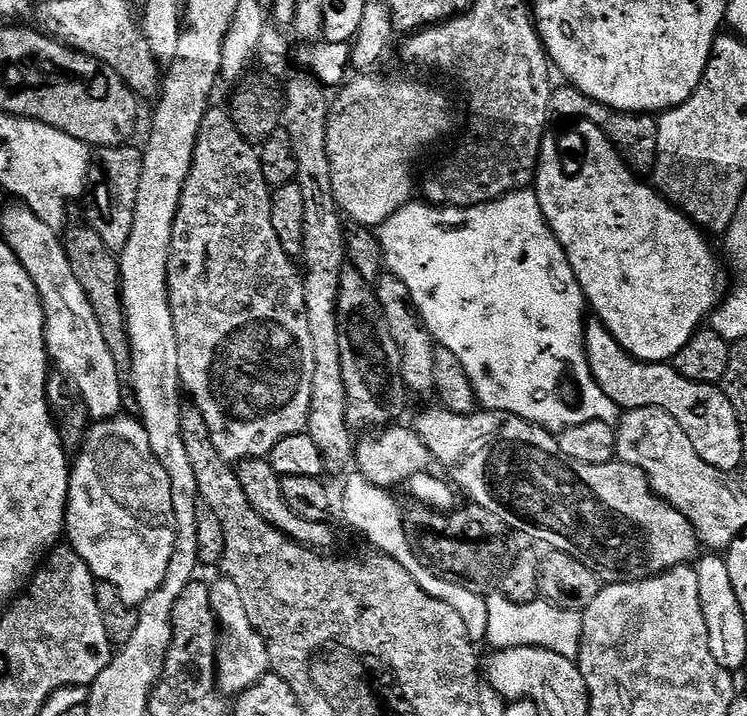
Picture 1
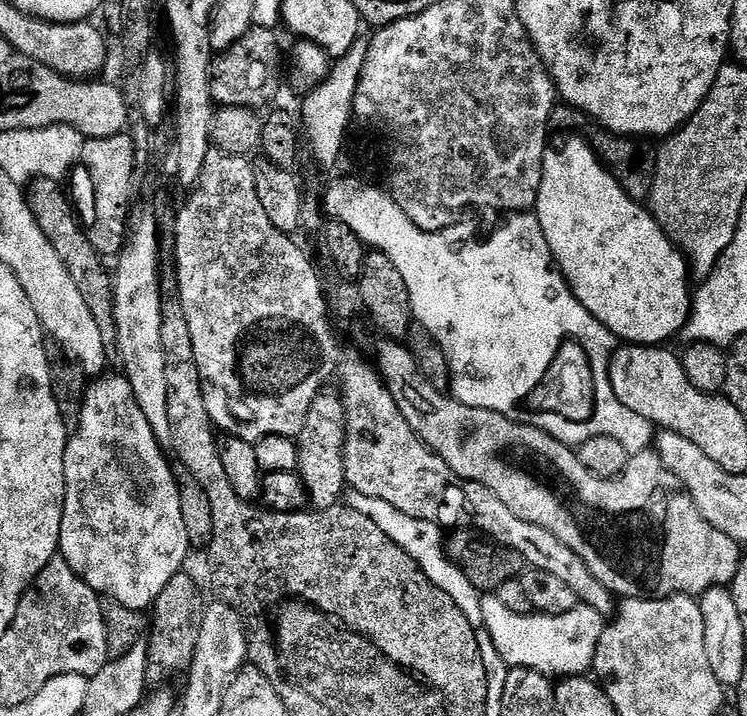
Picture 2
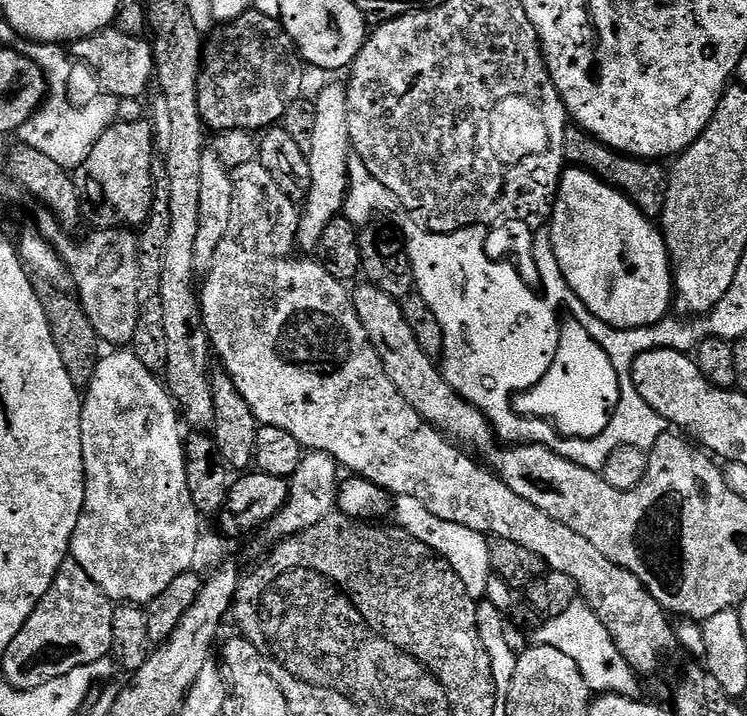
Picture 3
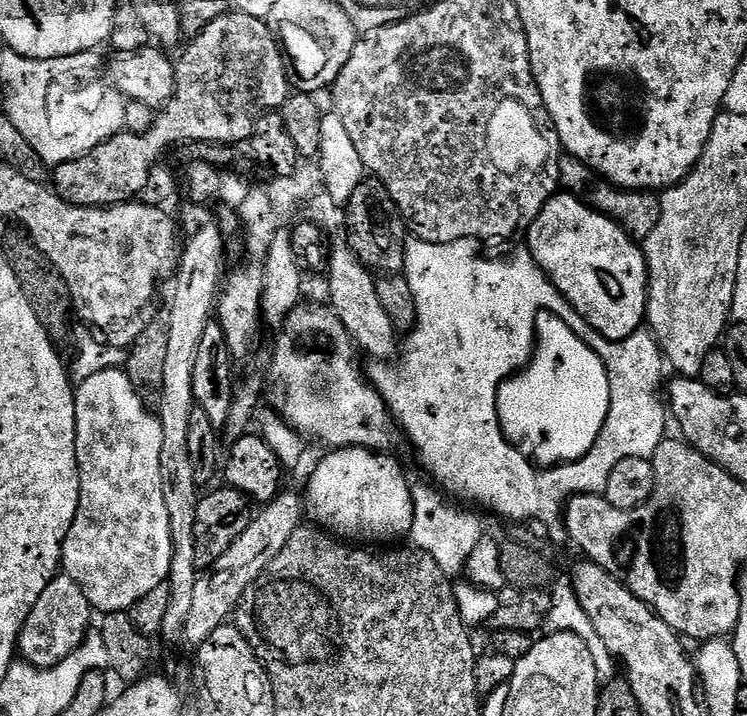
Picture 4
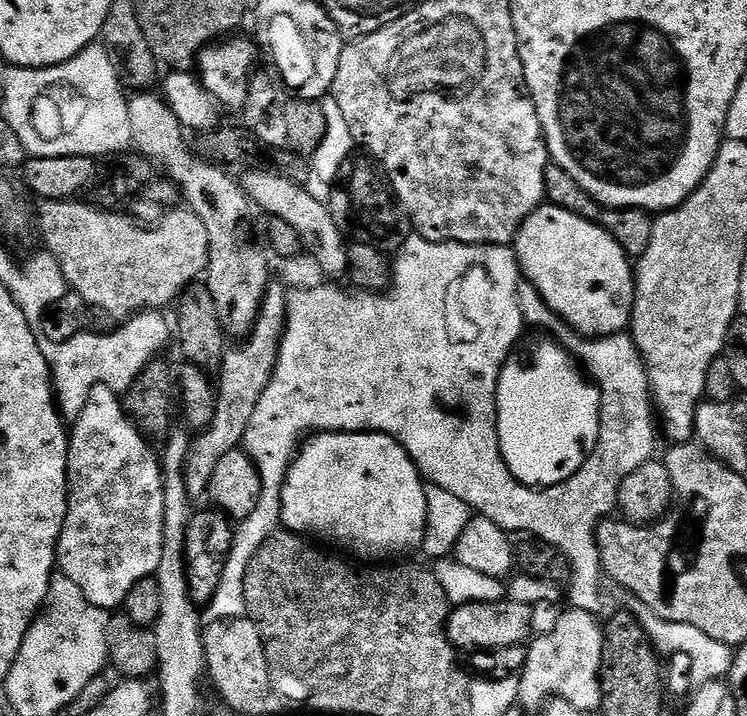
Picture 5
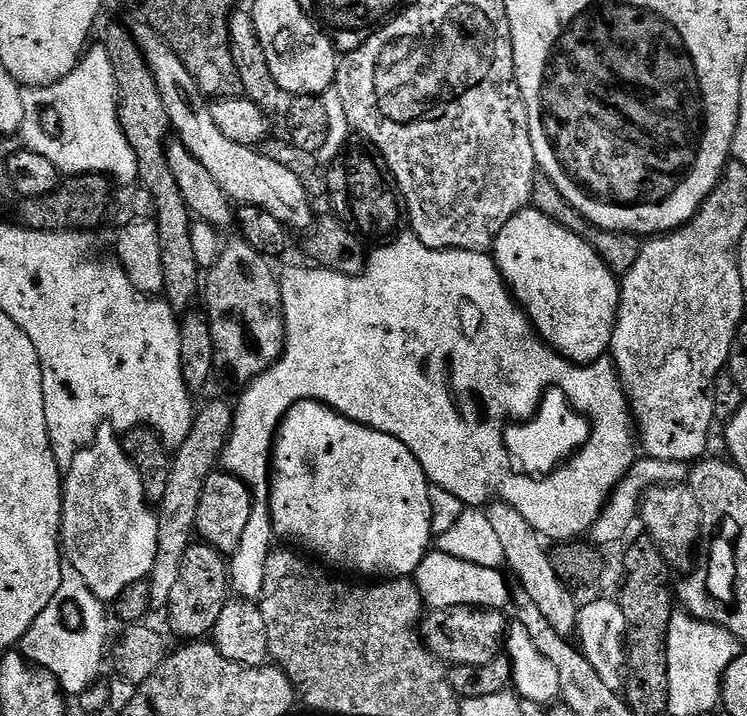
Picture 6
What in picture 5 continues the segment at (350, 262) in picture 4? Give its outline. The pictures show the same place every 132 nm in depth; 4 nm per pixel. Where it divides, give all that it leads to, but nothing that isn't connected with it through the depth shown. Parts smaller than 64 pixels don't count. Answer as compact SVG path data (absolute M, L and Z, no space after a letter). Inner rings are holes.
M259 168L247 169L241 179L240 185L247 194L249 201L262 208L269 217L282 218L284 222L290 223L297 231L300 238L301 247L321 264L326 278L343 279L348 273L348 252L346 249L346 240L340 227L334 222L333 214L329 211L327 203L321 199L318 200L304 186L292 181L287 176L271 170L258 170Z

